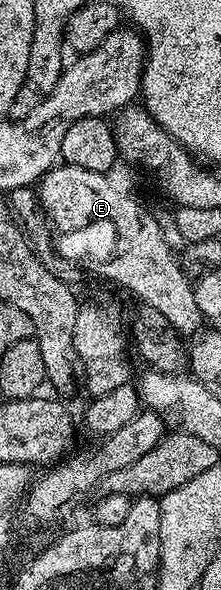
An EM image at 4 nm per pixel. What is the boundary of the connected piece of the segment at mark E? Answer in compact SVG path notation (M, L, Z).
M64 164L46 172L39 183L41 206L52 229L69 238L56 243L57 253L130 290L138 303L155 308L155 312L163 312L178 335L202 333L203 319L194 283L189 283L186 267L177 263L176 256L169 251L169 242L156 216L144 210L131 195L124 194L111 179L99 172L87 172L87 168Z

